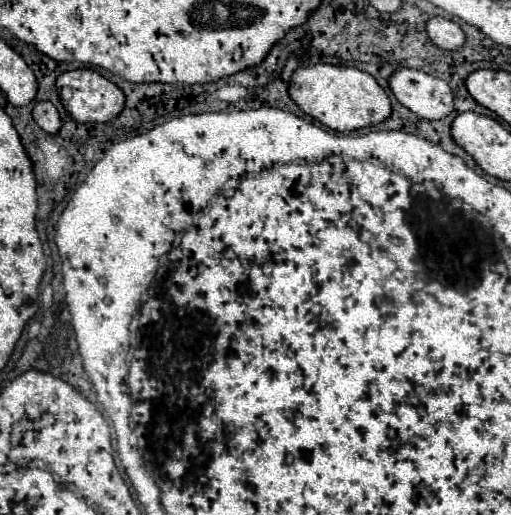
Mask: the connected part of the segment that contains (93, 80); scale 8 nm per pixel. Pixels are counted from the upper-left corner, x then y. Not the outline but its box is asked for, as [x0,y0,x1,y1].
[56,68,126,124]

